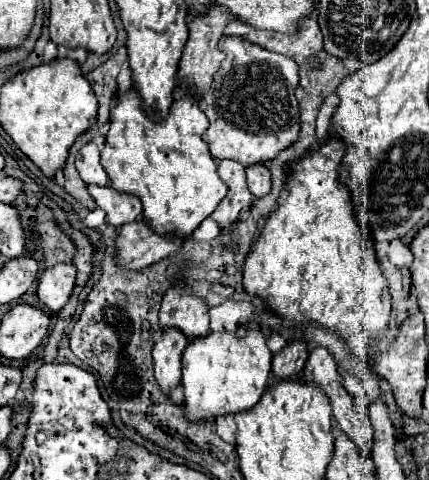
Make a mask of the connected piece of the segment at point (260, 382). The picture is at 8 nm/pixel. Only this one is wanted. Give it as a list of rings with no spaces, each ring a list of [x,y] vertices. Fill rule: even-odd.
[[[238,326],[236,330],[224,330],[224,332],[210,332],[202,338],[192,338],[182,354],[182,384],[184,384],[184,406],[186,406],[186,418],[190,420],[206,420],[216,418],[220,414],[236,414],[240,410],[248,410],[264,394],[264,388],[268,384],[270,376],[270,362],[272,352],[268,348],[268,330],[266,328],[252,328],[252,326]],[[238,330],[244,332],[244,336],[238,336]]]

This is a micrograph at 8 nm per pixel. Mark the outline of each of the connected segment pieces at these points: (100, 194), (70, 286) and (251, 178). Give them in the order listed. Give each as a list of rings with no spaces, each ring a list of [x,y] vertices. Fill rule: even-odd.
[[[88,186],[88,192],[96,204],[106,210],[106,220],[112,226],[134,222],[142,212],[142,202],[138,202],[134,194],[118,194],[118,190],[110,190],[110,186]]]
[[[58,264],[46,268],[38,282],[38,296],[50,312],[58,312],[68,300],[76,286],[76,266]]]
[[[228,36],[222,44],[226,60],[214,74],[210,90],[202,96],[204,114],[210,120],[206,144],[216,160],[238,160],[246,168],[248,188],[254,196],[270,192],[270,170],[266,164],[280,150],[288,148],[300,132],[300,110],[294,90],[298,86],[298,64],[284,54],[274,54],[242,38]]]

